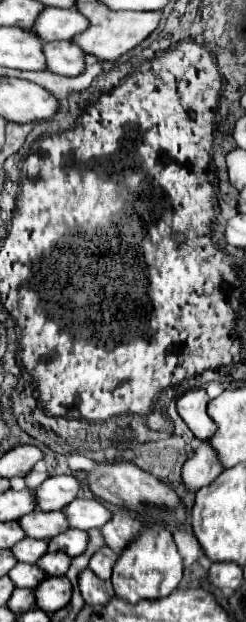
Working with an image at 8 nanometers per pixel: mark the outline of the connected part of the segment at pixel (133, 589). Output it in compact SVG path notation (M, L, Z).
M143 524L139 534L125 546L119 560L113 566L113 588L115 594L131 604L139 600L155 600L169 596L181 582L183 558L173 542L171 532L165 526Z

